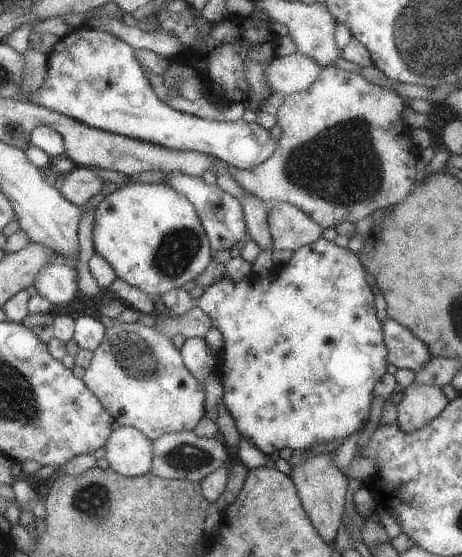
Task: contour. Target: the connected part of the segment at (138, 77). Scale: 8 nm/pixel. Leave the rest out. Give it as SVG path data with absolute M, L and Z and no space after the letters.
M86 25L75 28L74 31L62 38L51 54L52 62L45 82L31 97L31 102L53 109L54 111L72 116L74 119L87 123L92 127L130 136L147 142L156 142L173 150L198 150L212 154L220 160L230 162L238 169L249 170L274 153L277 143L270 136L270 130L256 123L245 122L240 118L235 122L223 122L209 118L198 118L193 114L177 111L168 106L156 93L152 81L146 75L144 66L136 59L132 47L127 41Z

